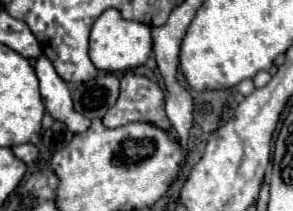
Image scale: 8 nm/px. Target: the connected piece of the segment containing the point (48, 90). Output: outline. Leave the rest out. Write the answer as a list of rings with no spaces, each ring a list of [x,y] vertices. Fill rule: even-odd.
[[[42,54],[36,60],[36,76],[42,84],[42,100],[46,110],[52,114],[52,118],[64,122],[72,132],[84,132],[90,126],[90,120],[82,114],[76,114],[72,108],[72,98],[68,92],[66,82],[56,74],[52,62]]]

